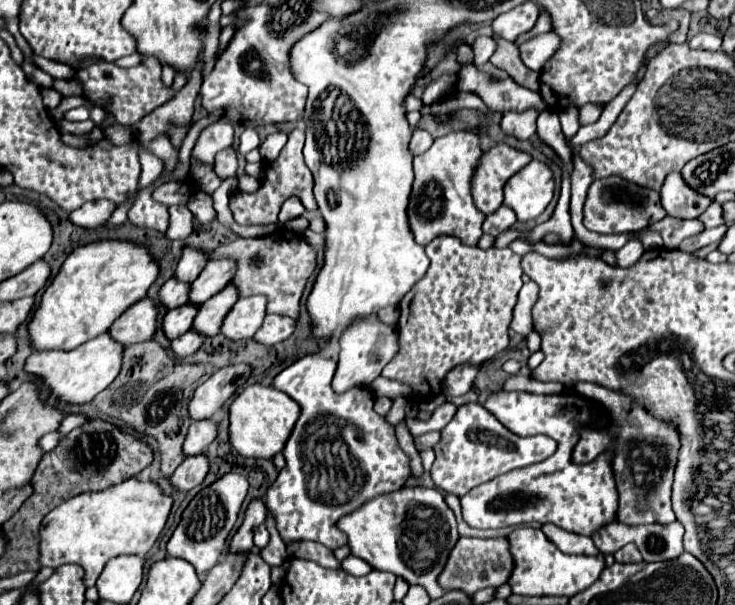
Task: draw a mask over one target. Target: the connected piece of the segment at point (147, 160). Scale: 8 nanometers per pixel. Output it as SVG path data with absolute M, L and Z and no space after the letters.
M141 151L139 157L141 157L141 169L143 169L139 185L147 187L149 183L153 183L159 177L159 173L163 171L163 163L161 163L161 159L157 159L155 155L151 155L147 151Z

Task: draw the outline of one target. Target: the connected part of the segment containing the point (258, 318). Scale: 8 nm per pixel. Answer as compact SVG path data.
M253 295L253 297L239 299L233 305L233 309L227 313L227 317L221 325L221 333L227 339L233 339L233 341L251 339L253 333L263 323L265 305L267 305L267 299L263 295Z

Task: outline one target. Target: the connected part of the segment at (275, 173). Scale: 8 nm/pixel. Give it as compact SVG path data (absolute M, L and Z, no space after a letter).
M295 129L289 133L289 141L285 143L281 155L277 157L277 161L267 163L265 165L265 173L267 179L261 183L261 189L255 193L241 193L237 191L231 201L229 207L233 211L235 223L239 225L261 225L261 223L275 223L279 209L283 205L283 201L291 195L297 195L301 199L301 203L307 209L317 209L315 199L313 199L313 175L309 171L309 167L303 161L303 143L305 143L305 133L301 129Z

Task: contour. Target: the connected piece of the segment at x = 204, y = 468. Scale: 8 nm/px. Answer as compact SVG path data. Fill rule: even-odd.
M205 455L187 457L175 469L175 473L169 477L169 481L171 481L171 485L177 491L189 491L189 489L193 489L195 485L199 485L205 479L207 471L209 471L209 463L207 463L207 457Z

